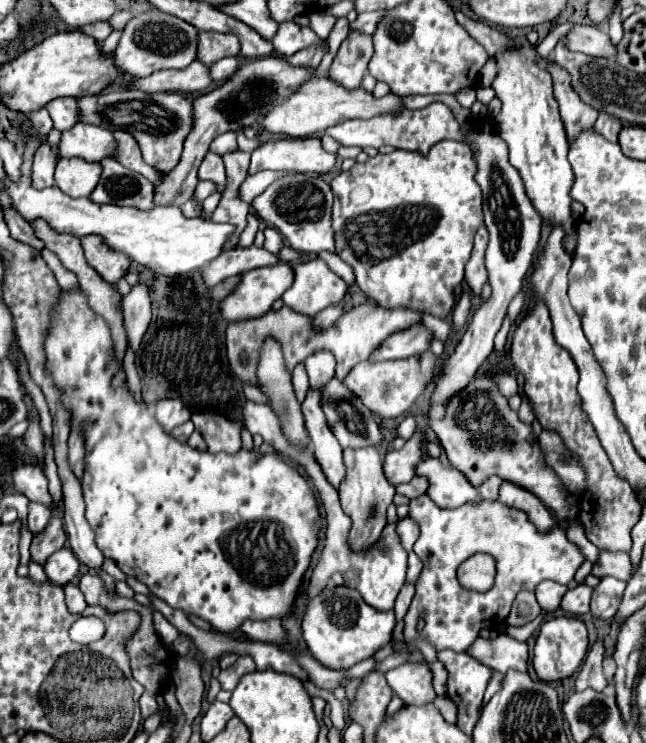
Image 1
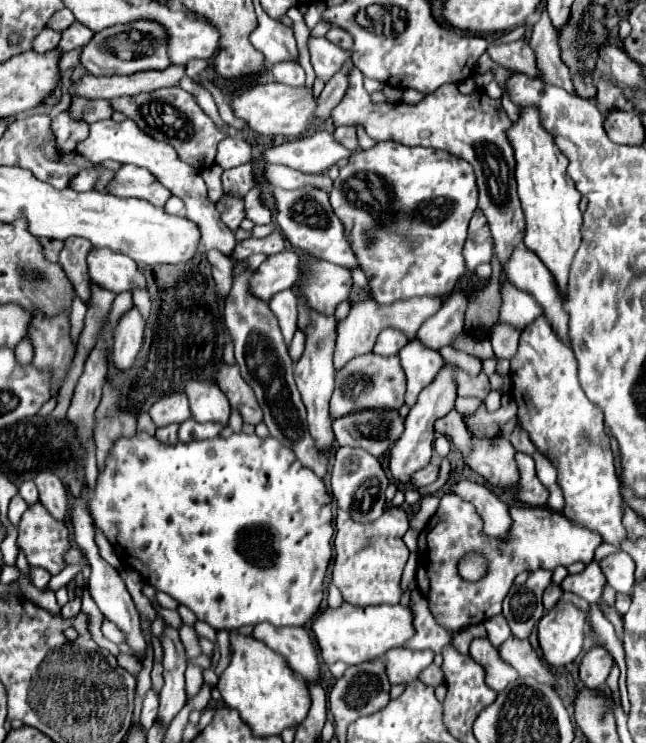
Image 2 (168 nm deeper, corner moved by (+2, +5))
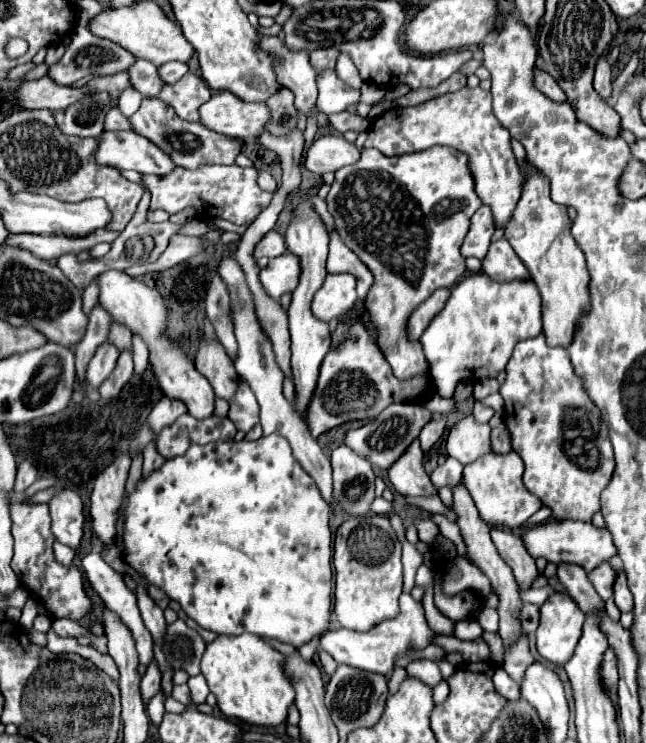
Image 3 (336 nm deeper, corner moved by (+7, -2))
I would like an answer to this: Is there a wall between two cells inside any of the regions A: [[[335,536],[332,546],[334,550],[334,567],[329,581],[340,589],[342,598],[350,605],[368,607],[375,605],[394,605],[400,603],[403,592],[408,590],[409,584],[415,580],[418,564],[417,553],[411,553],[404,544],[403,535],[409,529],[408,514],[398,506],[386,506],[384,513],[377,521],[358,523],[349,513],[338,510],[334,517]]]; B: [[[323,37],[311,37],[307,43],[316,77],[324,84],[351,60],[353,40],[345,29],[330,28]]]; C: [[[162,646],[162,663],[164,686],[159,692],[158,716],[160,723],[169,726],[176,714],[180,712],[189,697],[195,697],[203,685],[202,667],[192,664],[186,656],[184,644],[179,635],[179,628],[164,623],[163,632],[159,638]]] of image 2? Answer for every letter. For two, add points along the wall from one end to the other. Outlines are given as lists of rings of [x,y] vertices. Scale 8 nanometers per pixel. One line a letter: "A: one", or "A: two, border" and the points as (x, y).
A: two, border (411, 553), (405, 562), (400, 579), (402, 592)
B: two, border (323, 36), (336, 45), (349, 53)
C: two, border (189, 662), (186, 664), (184, 671), (184, 688), (188, 697)

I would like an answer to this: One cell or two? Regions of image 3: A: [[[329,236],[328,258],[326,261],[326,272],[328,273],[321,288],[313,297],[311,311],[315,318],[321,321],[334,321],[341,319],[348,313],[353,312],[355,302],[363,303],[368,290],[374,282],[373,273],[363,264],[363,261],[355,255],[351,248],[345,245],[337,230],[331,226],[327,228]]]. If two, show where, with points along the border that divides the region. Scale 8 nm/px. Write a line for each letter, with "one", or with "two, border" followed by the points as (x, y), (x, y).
A: two, border (328, 273), (347, 272), (350, 274), (355, 279), (355, 290), (359, 301)

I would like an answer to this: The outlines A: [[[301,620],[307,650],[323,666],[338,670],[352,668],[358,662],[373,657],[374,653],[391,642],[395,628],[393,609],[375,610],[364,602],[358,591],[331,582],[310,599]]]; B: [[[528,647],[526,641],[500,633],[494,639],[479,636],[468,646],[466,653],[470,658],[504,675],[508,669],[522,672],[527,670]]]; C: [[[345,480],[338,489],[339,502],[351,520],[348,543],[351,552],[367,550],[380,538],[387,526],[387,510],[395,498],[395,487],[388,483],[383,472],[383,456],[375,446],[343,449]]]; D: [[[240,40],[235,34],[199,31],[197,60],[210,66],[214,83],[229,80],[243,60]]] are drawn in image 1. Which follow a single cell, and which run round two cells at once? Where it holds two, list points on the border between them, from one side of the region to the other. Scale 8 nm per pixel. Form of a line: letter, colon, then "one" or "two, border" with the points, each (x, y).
A: one
B: one
C: one
D: two, border (239, 57), (228, 55), (209, 65)

